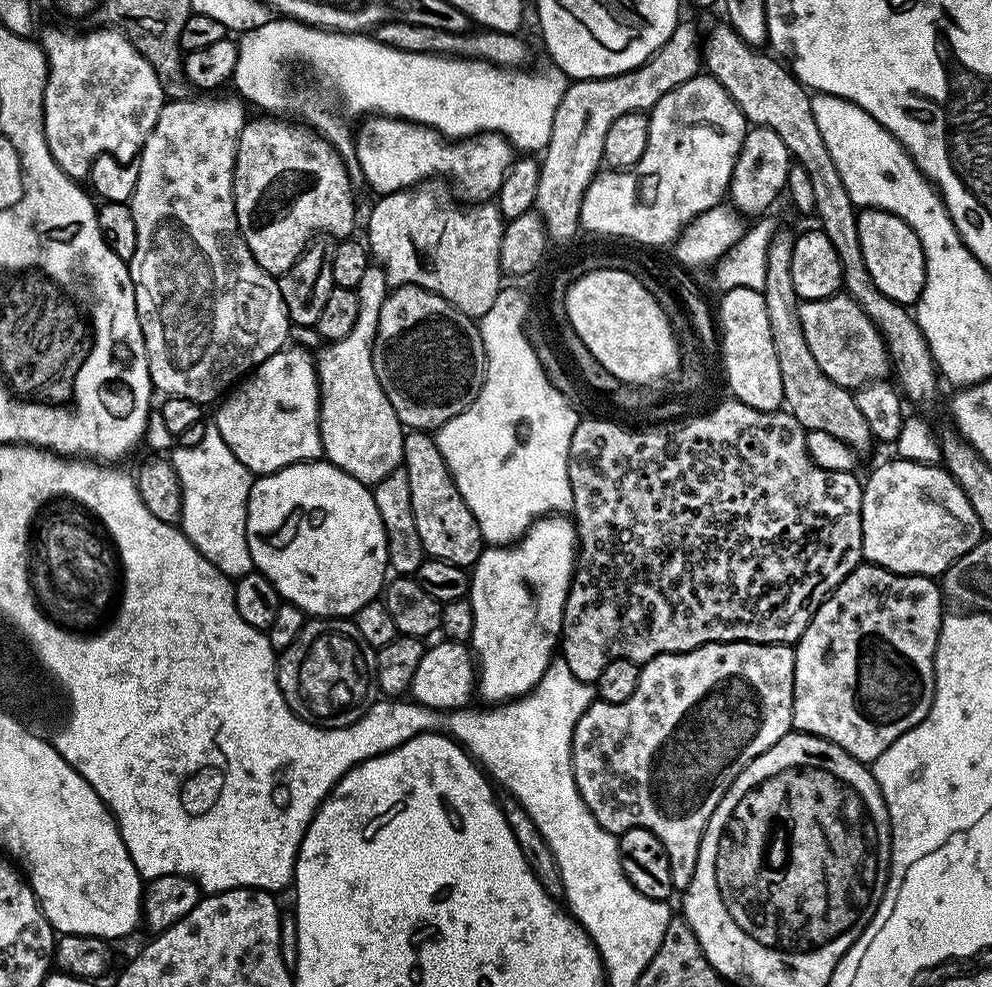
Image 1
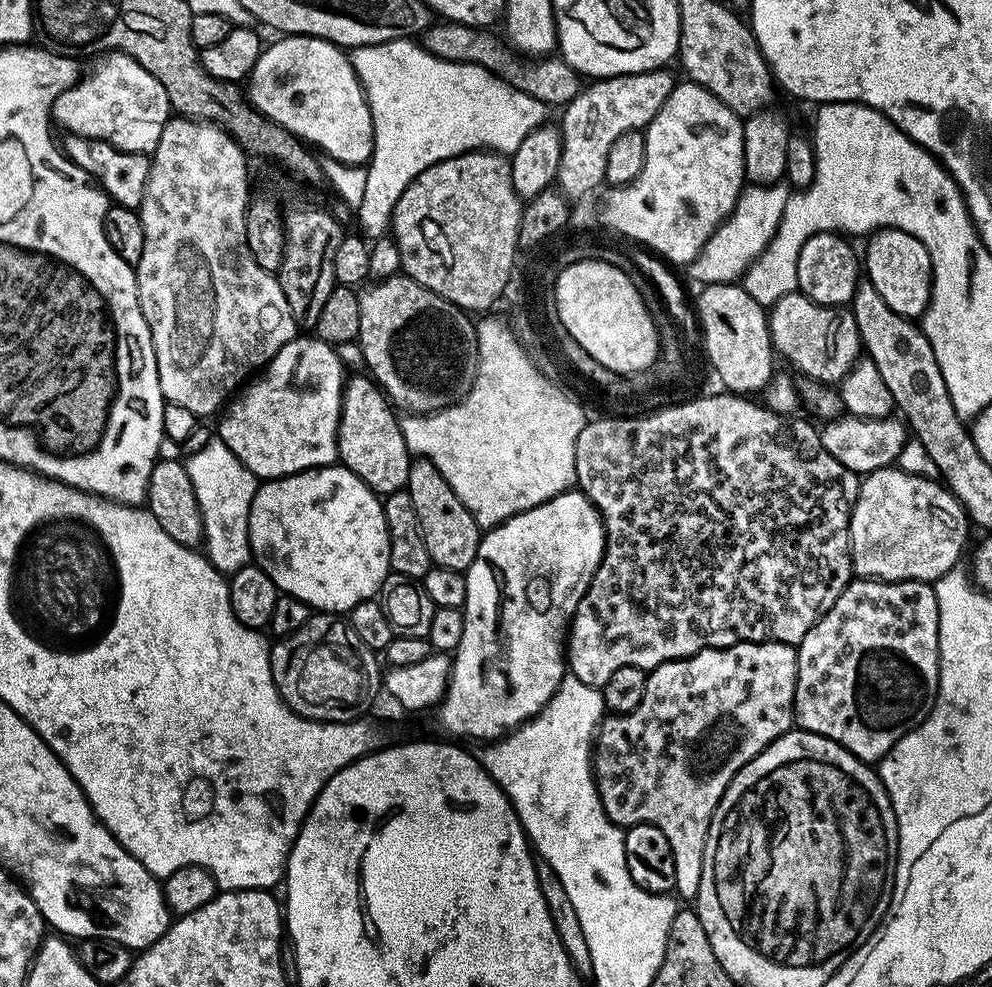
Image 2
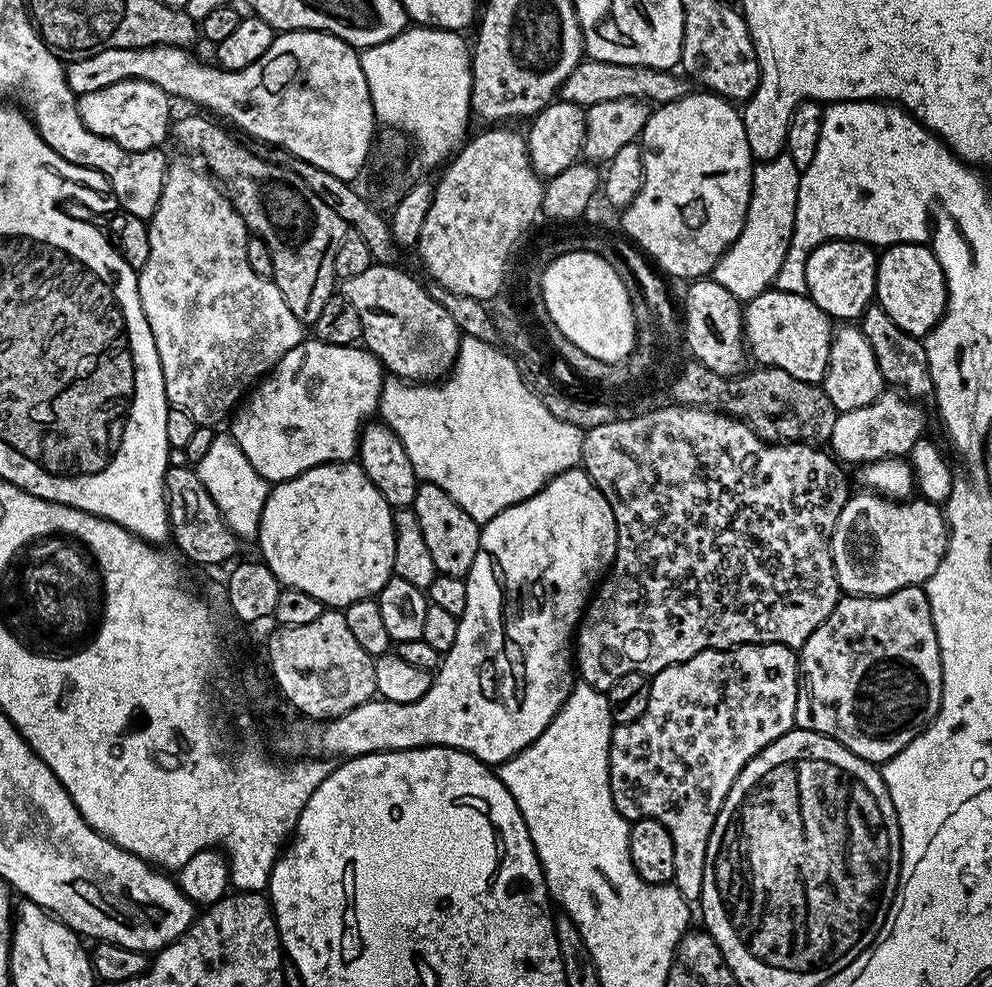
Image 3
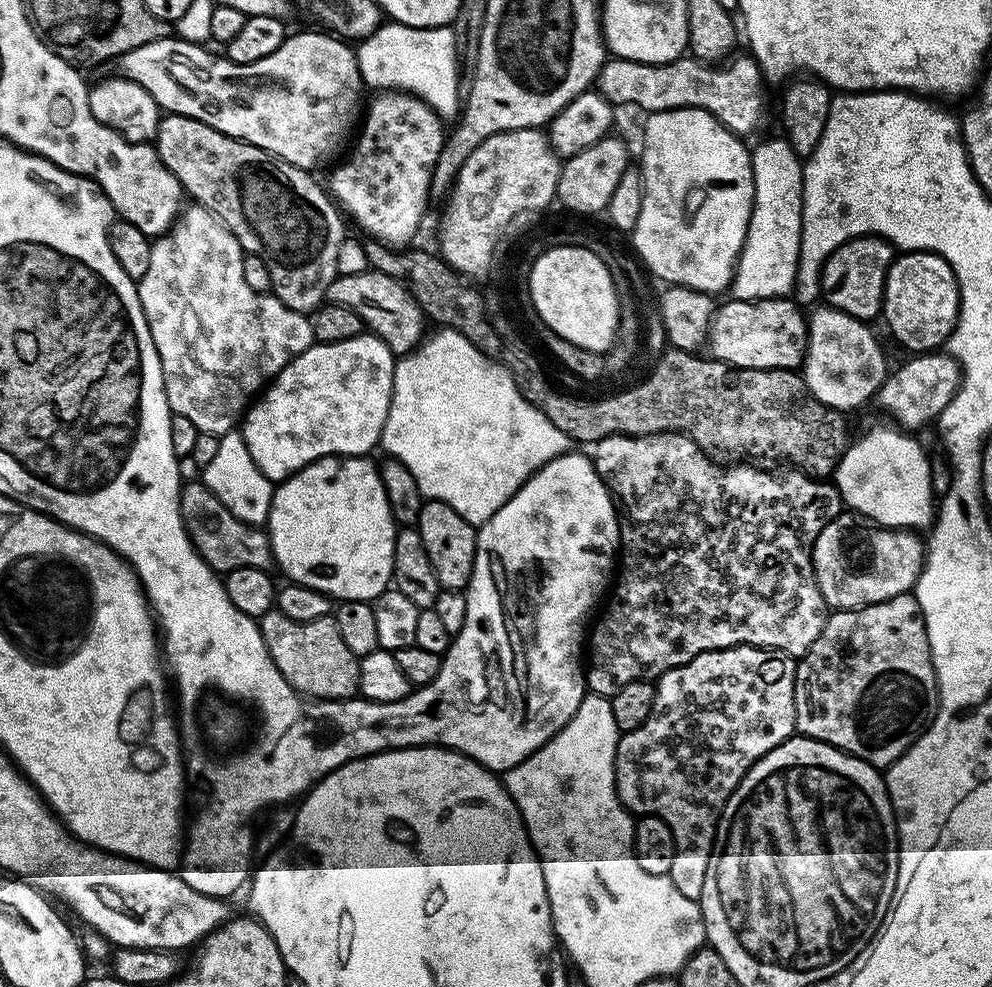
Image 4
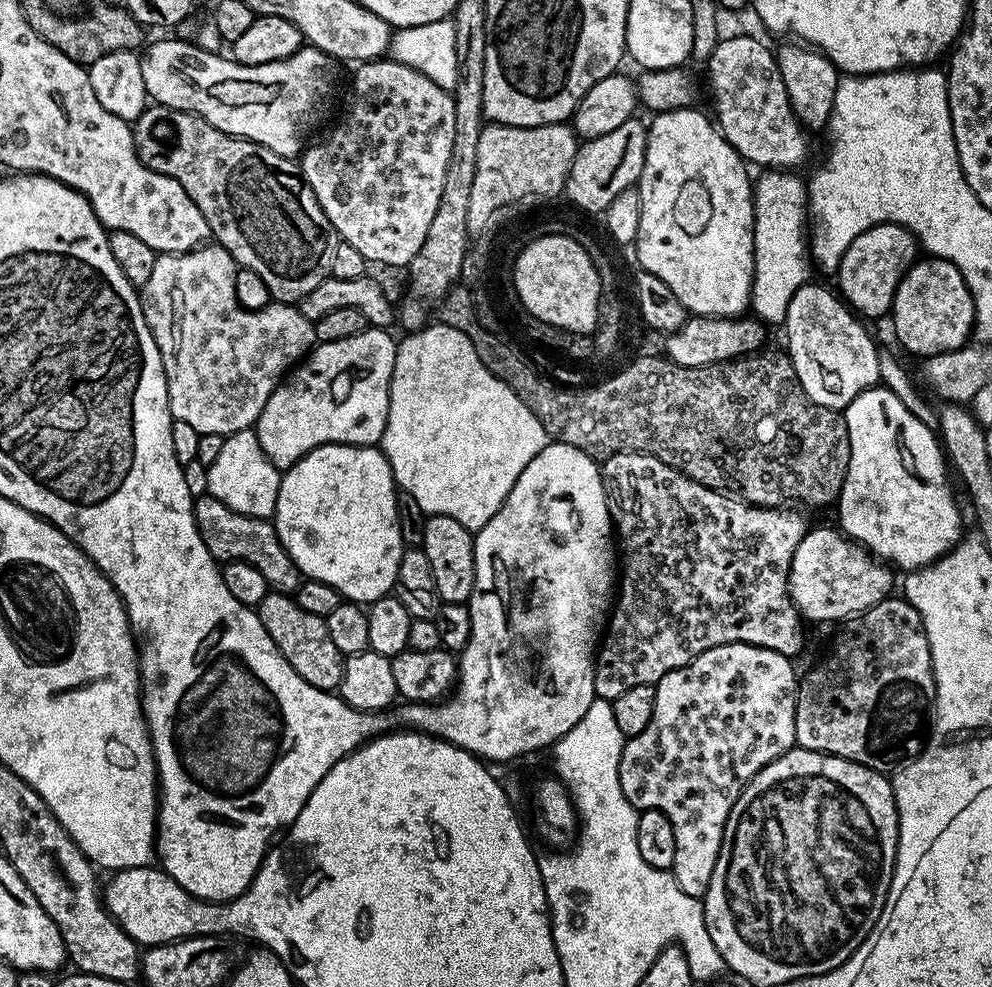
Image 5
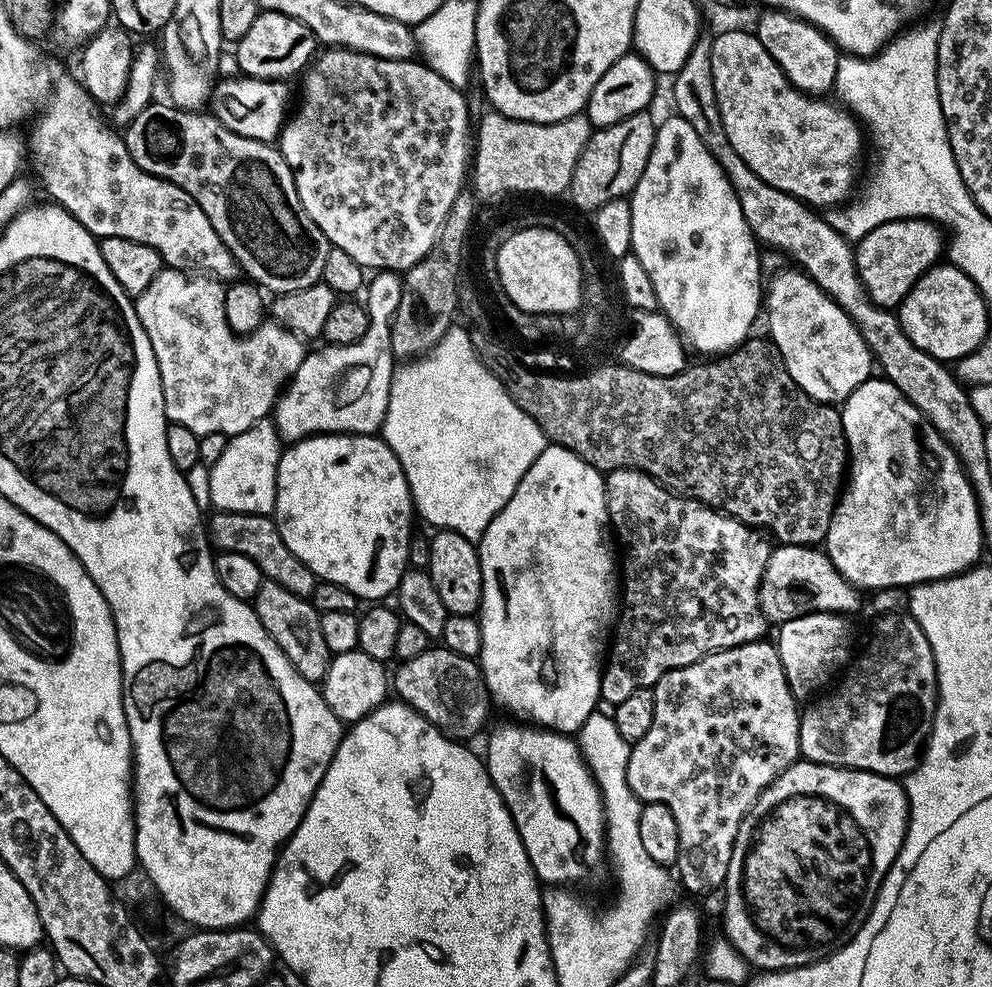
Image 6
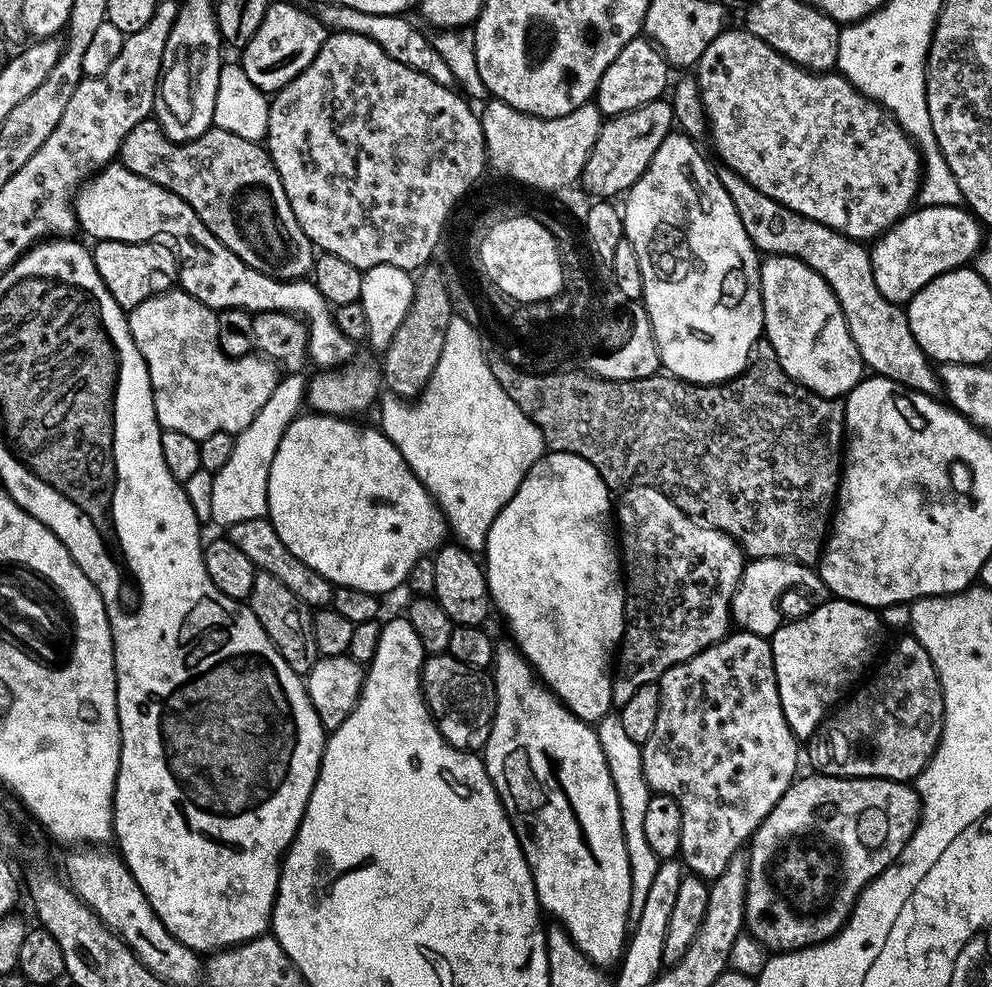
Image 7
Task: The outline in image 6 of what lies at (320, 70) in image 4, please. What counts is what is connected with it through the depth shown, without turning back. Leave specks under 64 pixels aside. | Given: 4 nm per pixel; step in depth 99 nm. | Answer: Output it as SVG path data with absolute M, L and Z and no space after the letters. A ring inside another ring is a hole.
M243 74L221 79L212 89L211 115L223 122L230 130L234 130L234 134L242 134L246 138L265 142L275 141L290 112L288 86L282 80L259 80Z

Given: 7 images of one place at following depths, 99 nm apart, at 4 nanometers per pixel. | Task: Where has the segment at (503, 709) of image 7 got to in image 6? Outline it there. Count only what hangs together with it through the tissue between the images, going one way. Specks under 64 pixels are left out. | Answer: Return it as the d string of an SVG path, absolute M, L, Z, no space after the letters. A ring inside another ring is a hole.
M524 722L504 724L488 740L486 767L504 805L514 818L522 846L530 858L536 879L548 886L576 886L592 880L606 868L604 798L588 769L577 741L571 735L553 732Z

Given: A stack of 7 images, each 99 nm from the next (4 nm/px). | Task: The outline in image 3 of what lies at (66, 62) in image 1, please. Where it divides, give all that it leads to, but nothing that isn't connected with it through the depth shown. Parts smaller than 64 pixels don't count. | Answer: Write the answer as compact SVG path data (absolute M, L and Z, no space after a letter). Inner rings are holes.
M128 79L81 95L76 101L76 108L80 111L81 124L94 134L105 136L127 152L145 152L160 148L167 136L169 139L168 103L169 95L158 85L146 80Z

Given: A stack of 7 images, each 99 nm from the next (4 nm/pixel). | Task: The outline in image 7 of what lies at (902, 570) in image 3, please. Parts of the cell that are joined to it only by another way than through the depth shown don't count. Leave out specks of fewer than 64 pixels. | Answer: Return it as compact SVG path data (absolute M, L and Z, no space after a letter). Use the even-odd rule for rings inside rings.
M752 558L745 563L744 573L740 579L740 585L732 596L732 619L737 629L745 632L753 632L759 636L770 638L782 623L780 612L776 609L776 603L780 595L787 588L805 588L808 592L824 598L829 595L827 586L820 580L819 571L813 570L809 565L798 564L794 560L779 560L778 558Z

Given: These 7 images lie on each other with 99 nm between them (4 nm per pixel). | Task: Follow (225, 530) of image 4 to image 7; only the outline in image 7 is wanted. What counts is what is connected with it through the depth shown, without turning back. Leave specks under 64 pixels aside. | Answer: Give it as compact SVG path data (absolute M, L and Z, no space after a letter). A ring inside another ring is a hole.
M256 517L250 518L249 521L234 522L233 525L226 528L226 539L234 542L234 546L238 546L238 550L242 550L242 554L246 554L246 558L250 558L250 562L254 562L254 566L259 571L274 574L274 578L278 578L278 582L282 582L282 586L291 590L309 608L315 610L331 605L333 584L326 578L322 578L322 574L318 574L318 570L306 566L306 562L302 562L302 558L294 558L294 554L290 554L290 550L286 550L286 542L282 542L282 538L278 538L271 520Z

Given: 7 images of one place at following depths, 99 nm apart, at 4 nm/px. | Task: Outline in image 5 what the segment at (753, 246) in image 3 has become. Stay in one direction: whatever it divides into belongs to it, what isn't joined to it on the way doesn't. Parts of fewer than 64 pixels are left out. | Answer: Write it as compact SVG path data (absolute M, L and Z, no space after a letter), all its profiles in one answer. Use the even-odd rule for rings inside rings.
M767 169L753 187L755 274L752 276L750 304L763 323L783 325L790 298L814 273L808 259L806 235L807 183L790 170Z

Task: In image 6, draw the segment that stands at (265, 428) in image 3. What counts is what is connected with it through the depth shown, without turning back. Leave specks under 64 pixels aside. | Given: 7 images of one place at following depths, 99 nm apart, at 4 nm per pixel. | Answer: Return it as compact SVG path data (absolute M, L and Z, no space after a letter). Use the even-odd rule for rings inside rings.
M380 270L375 273L376 276L367 281L366 293L368 292L368 300L366 299L366 307L370 318L370 326L366 330L366 334L362 334L362 338L358 342L354 342L350 346L338 346L337 344L330 344L327 346L320 346L317 352L309 351L305 355L302 366L298 366L298 370L292 375L291 380L288 381L286 387L281 391L274 409L274 423L276 425L277 434L281 441L295 442L298 440L305 440L308 436L318 436L321 434L351 434L353 436L371 436L381 431L384 419L386 418L386 406L390 398L390 382L394 375L394 357L392 354L392 347L390 346L390 334L392 333L392 315L398 310L400 299L402 298L402 280L397 273L387 270Z

